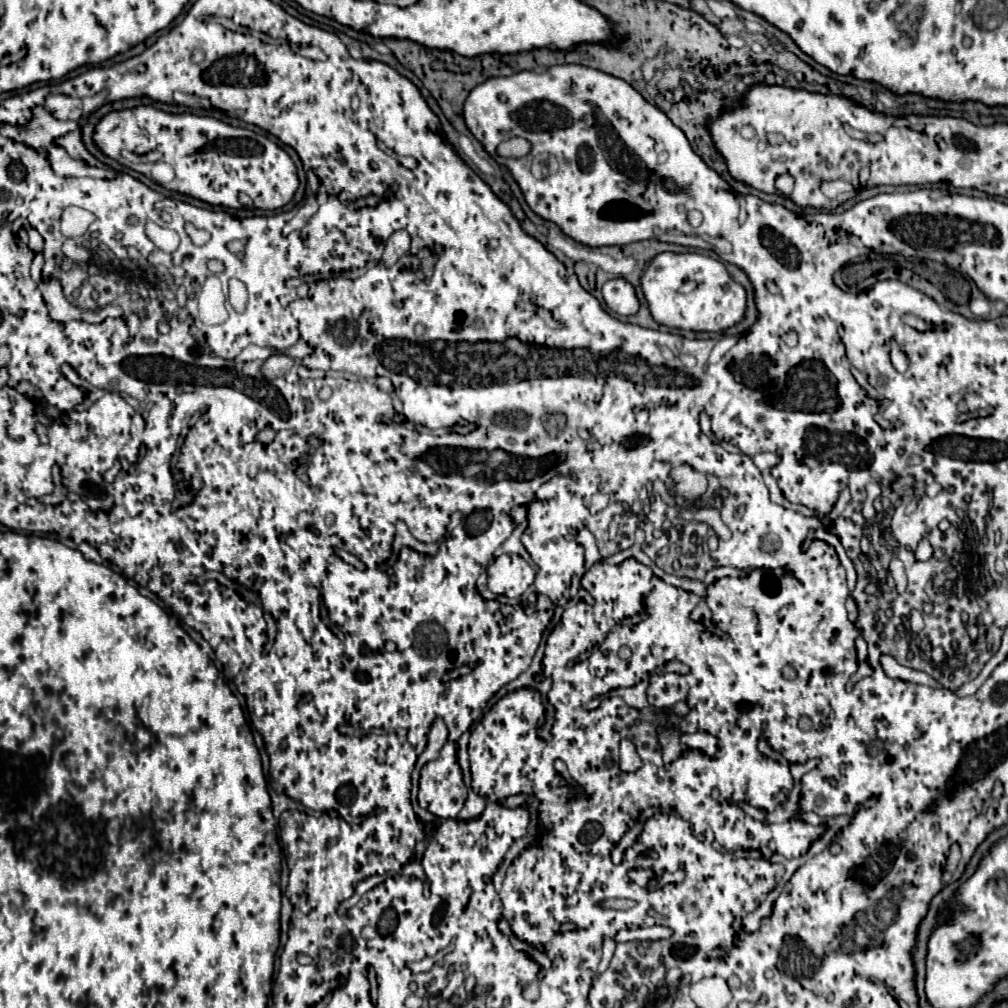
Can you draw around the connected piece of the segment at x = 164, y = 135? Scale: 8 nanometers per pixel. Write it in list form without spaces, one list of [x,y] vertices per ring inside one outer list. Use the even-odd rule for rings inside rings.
[[[136,106],[130,110],[114,110],[108,112],[98,126],[94,128],[92,134],[94,144],[98,150],[122,164],[128,164],[124,160],[122,150],[130,150],[134,154],[146,154],[150,150],[158,150],[162,154],[162,160],[174,168],[174,180],[166,184],[168,190],[180,192],[186,196],[194,196],[202,202],[208,202],[212,206],[226,206],[226,208],[240,208],[238,202],[238,192],[248,194],[254,200],[254,206],[260,210],[276,210],[286,206],[294,192],[298,190],[298,174],[292,158],[272,140],[268,140],[264,134],[252,132],[248,128],[236,128],[226,122],[220,122],[218,118],[212,116],[196,116],[196,114],[168,114],[168,112],[158,110],[154,106]]]

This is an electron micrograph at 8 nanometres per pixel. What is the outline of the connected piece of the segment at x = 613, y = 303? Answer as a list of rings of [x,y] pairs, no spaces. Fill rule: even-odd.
[[[614,278],[608,280],[602,286],[602,298],[606,302],[606,306],[622,316],[630,316],[638,312],[638,298],[636,292],[632,288],[630,282],[626,282],[624,278]]]

